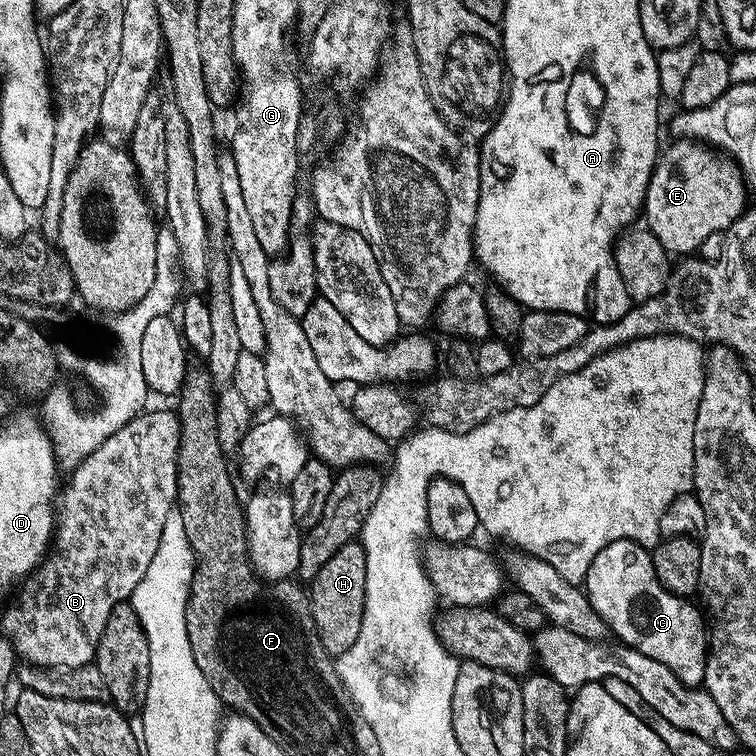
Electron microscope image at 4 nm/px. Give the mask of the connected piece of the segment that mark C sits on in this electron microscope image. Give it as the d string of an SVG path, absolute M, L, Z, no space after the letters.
M616 540L616 548L604 549L607 550L608 556L596 557L604 560L608 568L616 568L616 576L612 576L612 572L604 572L604 576L587 576L586 593L589 600L596 600L596 612L610 629L611 635L616 635L621 640L621 645L641 651L642 654L649 655L650 658L657 659L658 662L668 666L683 684L703 685L708 662L710 632L701 609L699 607L696 609L691 599L674 595L662 586L662 582L658 582L654 574L651 551L645 545L636 540Z

